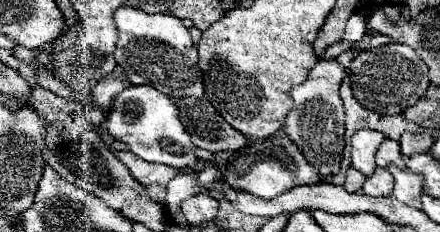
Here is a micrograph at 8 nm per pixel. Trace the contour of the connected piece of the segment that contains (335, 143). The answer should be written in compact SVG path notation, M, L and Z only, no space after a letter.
M317 60L307 80L291 90L295 108L285 118L283 132L299 146L305 158L319 170L319 176L339 172L343 148L345 148L345 116L343 102L339 98L339 86L345 76L345 68L337 60Z

